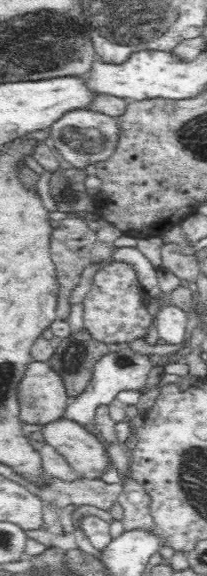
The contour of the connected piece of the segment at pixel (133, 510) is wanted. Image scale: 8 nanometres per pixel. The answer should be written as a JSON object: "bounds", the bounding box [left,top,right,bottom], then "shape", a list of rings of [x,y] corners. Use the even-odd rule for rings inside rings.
{"bounds":[118,478,154,532],"shape":[[[131,478],[122,483],[118,503],[122,507],[122,527],[124,532],[142,530],[153,532],[154,522],[149,510],[150,498],[141,485]]]}

